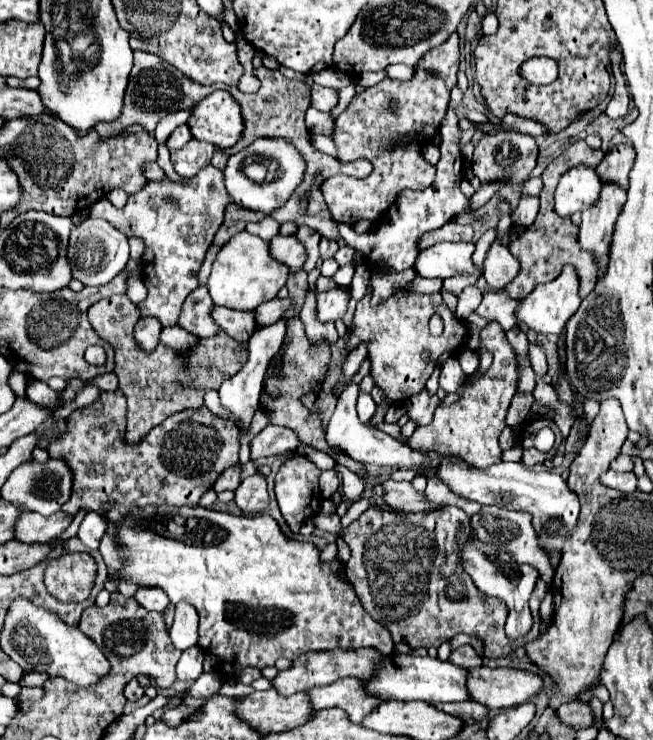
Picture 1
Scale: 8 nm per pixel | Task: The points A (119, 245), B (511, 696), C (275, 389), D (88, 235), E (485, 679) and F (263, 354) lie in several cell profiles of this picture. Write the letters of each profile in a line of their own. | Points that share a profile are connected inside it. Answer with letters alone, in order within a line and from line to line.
A D
B E
C
F

